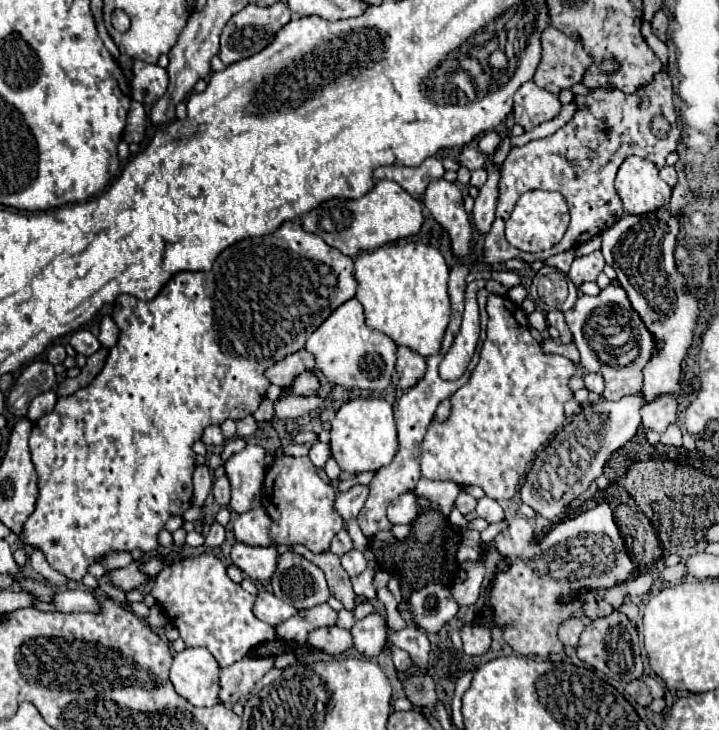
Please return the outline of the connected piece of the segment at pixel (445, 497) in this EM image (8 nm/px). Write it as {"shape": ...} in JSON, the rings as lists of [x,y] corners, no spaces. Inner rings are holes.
{"shape":[[[422,477],[418,481],[418,485],[416,485],[414,491],[420,493],[422,497],[432,499],[434,503],[438,503],[440,511],[444,515],[450,513],[450,507],[452,507],[454,499],[460,493],[460,489],[458,489],[458,485],[454,481],[432,481],[432,479],[426,479],[426,477]]]}

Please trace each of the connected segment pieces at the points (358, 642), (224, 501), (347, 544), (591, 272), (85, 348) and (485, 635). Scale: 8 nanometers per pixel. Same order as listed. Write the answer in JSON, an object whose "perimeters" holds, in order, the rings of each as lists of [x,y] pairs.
{"perimeters":[[[[372,613],[352,627],[352,637],[354,637],[354,647],[358,653],[364,657],[376,657],[382,653],[384,643],[386,643],[386,629],[384,629],[386,619],[380,613]]],[[[226,475],[218,477],[214,481],[214,487],[212,487],[212,493],[214,493],[214,499],[220,503],[220,505],[228,505],[230,503],[230,481]]],[[[340,531],[334,539],[332,539],[332,543],[330,543],[330,553],[334,553],[334,555],[338,555],[338,557],[342,557],[344,553],[348,553],[352,549],[352,541],[350,541],[350,535],[346,533],[346,531]]],[[[594,251],[590,255],[584,255],[584,257],[576,257],[572,267],[570,267],[570,279],[580,285],[584,281],[596,281],[596,277],[600,275],[602,267],[604,267],[604,257],[600,251]]],[[[78,329],[76,333],[72,333],[72,337],[70,337],[70,345],[78,351],[78,353],[82,353],[82,355],[92,355],[92,353],[96,353],[98,349],[100,349],[100,341],[90,333],[90,331],[86,331],[86,329]]],[[[466,623],[460,629],[462,641],[464,641],[464,653],[466,655],[484,655],[490,649],[490,631],[482,625]]]]}

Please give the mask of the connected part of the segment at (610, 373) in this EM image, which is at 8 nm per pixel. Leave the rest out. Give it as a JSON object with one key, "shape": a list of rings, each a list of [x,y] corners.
{"shape":[[[608,285],[596,297],[582,295],[576,305],[564,313],[566,323],[574,335],[574,343],[580,351],[580,365],[590,373],[604,377],[604,399],[616,401],[626,395],[640,395],[642,371],[646,363],[662,349],[662,343],[646,329],[640,315],[630,305],[626,291],[620,285]]]}

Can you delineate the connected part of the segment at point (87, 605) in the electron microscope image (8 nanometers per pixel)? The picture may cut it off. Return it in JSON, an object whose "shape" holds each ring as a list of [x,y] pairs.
{"shape":[[[76,589],[76,591],[56,591],[54,593],[54,599],[52,599],[52,605],[56,607],[56,611],[60,613],[74,613],[74,611],[96,611],[98,605],[96,605],[96,599],[92,597],[90,589],[82,591],[82,589]]]}

